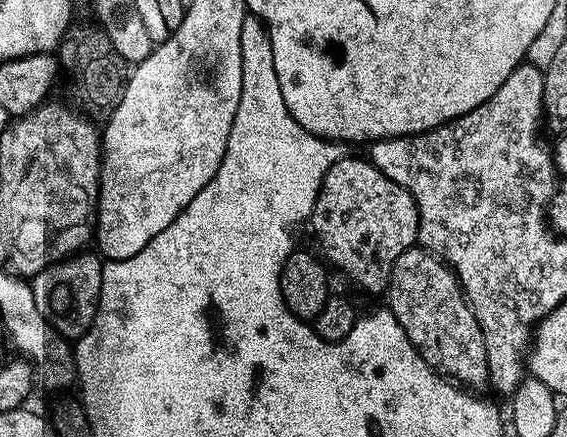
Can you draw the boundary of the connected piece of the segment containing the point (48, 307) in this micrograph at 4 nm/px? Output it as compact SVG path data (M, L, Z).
M75 254L58 261L57 264L49 264L44 271L36 273L32 278L36 310L44 314L50 327L59 336L67 338L82 336L94 321L102 289L103 261L97 255L94 255L95 257L86 255Z

